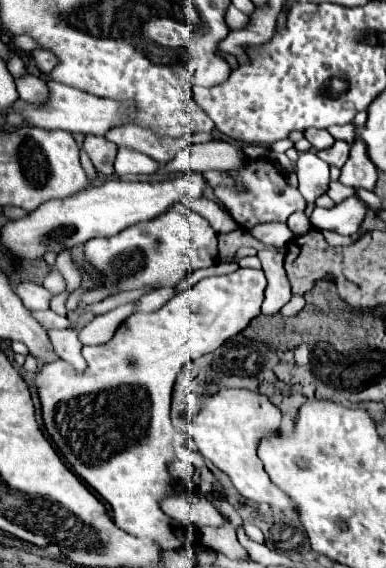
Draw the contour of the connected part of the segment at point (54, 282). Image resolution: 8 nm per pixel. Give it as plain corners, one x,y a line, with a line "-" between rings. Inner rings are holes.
55,270
55,272
51,272
45,280
43,280
43,286
53,294
53,296
57,296
57,294
61,294
61,292
65,292
67,290
67,284
65,284
65,278

